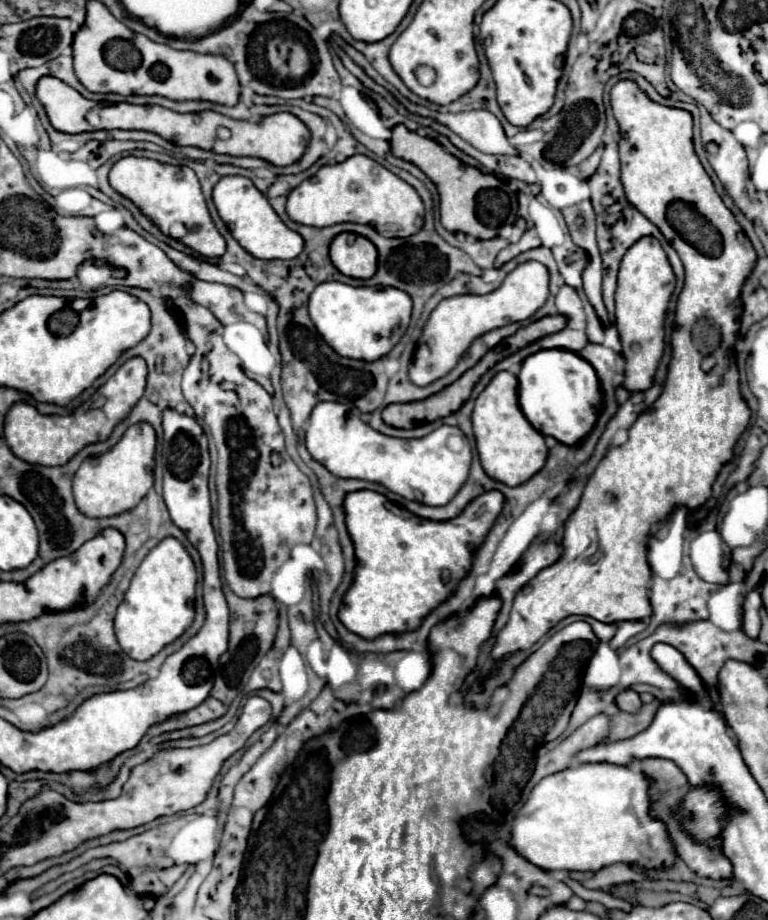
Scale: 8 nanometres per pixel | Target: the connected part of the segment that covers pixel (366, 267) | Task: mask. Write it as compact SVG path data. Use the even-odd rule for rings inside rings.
M339 234L331 242L331 262L341 274L367 280L377 270L377 250L359 234Z

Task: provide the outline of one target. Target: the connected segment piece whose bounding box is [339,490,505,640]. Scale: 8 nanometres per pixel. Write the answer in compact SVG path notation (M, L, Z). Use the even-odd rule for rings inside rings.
M359 490L347 494L343 508L345 508L347 530L355 544L357 568L355 568L355 580L347 590L343 606L339 610L339 620L343 622L343 626L365 640L375 640L383 634L415 632L439 604L443 604L447 598L455 594L457 584L463 578L467 578L471 570L471 544L473 546L483 544L485 536L489 534L497 516L503 510L503 502L505 502L503 494L491 490L477 496L457 518L447 522L433 522L409 512L397 516L387 508L387 498L383 498L383 494L373 490Z

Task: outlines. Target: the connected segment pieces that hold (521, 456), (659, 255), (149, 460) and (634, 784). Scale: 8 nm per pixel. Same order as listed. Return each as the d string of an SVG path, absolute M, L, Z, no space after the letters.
M499 372L489 386L479 394L473 410L473 432L477 440L477 452L485 474L511 488L527 482L547 462L547 446L541 432L537 432L519 408L517 376L511 372Z
M641 238L627 250L621 260L619 280L615 290L615 324L619 330L623 358L625 358L625 382L631 392L651 388L653 376L665 352L665 314L675 288L675 274L657 238Z
M133 424L123 438L105 454L87 458L73 478L73 498L81 514L87 518L111 518L133 510L153 486L155 466L155 430L145 424Z
M607 762L583 763L571 766L563 772L543 778L531 792L529 800L515 816L511 844L519 854L535 862L545 870L579 870L599 872L611 864L639 864L647 870L671 868L677 860L675 842L667 832L663 820L655 820L649 814L649 788L653 780L631 766L615 766Z

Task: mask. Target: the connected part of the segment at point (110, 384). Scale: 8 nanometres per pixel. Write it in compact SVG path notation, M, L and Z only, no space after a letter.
M131 358L101 386L101 394L107 398L107 402L99 410L77 408L71 416L43 416L33 406L17 402L5 416L5 440L11 452L29 464L63 466L85 446L97 440L103 442L111 436L113 428L127 418L137 400L143 396L145 382L147 366L143 358Z

